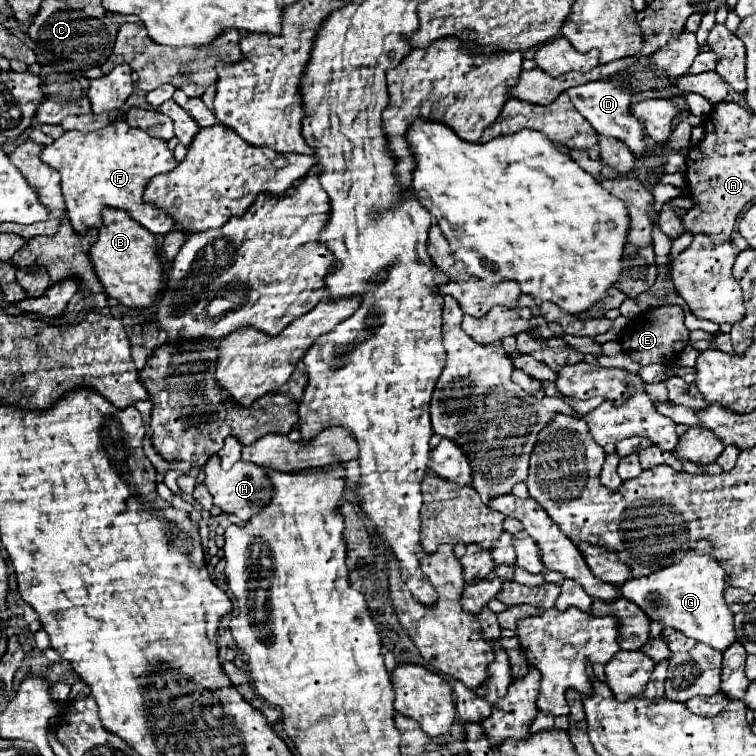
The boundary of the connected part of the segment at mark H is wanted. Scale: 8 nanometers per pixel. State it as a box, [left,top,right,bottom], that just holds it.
[204,455,272,521]

